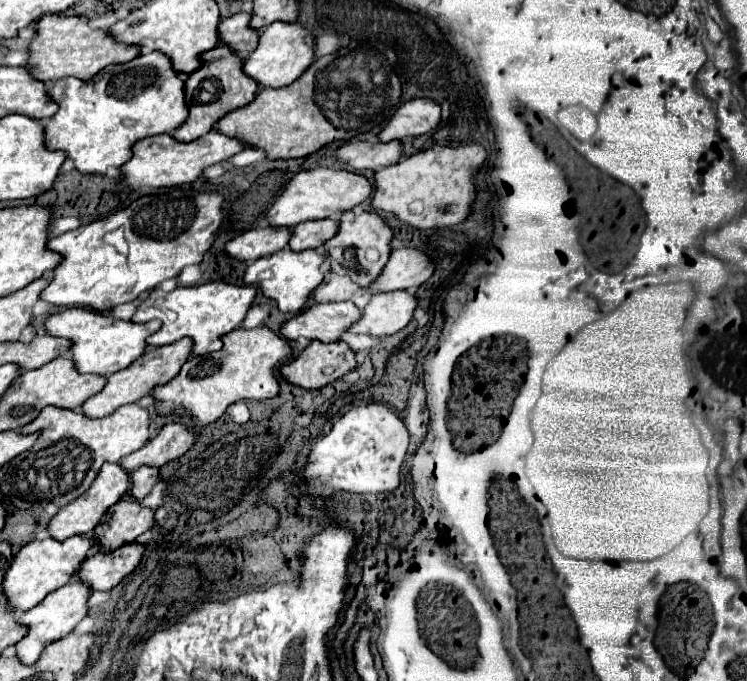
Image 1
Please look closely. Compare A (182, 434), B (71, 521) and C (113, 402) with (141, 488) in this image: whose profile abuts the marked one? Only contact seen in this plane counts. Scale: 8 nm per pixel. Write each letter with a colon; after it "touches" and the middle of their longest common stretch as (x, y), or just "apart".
A: touches (146, 464)
B: touches (130, 486)
C: apart

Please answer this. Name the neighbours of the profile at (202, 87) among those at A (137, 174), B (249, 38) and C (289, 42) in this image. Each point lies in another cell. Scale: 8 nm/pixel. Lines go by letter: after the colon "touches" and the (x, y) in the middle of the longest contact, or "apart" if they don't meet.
A: touches (193, 139)
B: touches (231, 49)
C: touches (249, 75)

